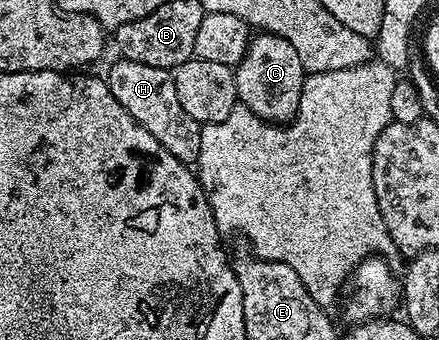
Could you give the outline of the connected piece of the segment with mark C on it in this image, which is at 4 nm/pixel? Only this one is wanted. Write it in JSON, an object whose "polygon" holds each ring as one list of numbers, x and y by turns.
{"polygon":[[259,33,252,38,247,55,234,68,238,102,268,123,286,125,299,114,305,72,297,49,285,37]]}

